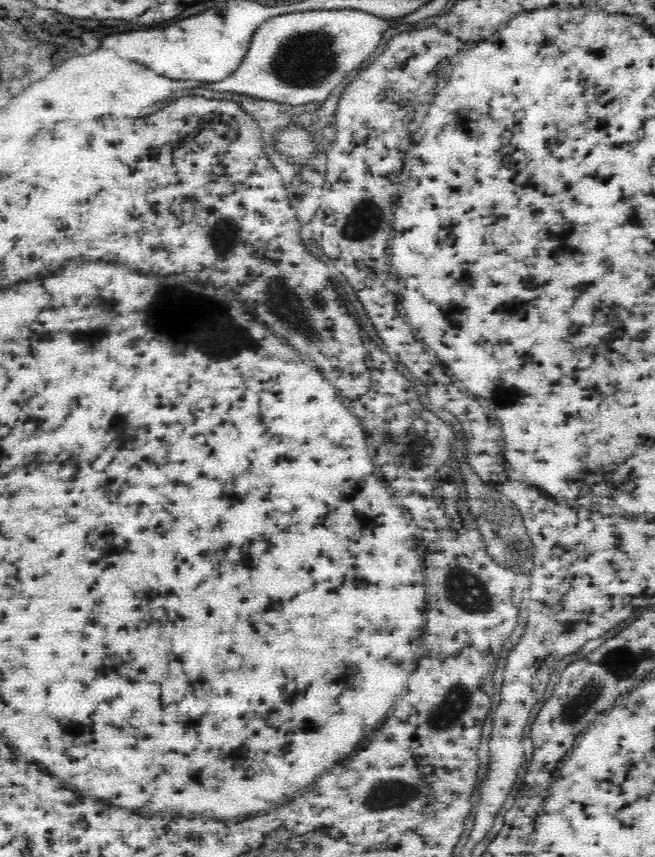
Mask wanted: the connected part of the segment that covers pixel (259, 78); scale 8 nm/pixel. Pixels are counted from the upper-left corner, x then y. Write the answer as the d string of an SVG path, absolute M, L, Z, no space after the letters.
M352 9L296 12L272 18L256 29L240 66L226 80L208 88L290 106L324 102L351 72L365 66L390 24Z

